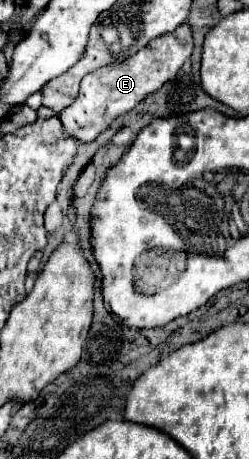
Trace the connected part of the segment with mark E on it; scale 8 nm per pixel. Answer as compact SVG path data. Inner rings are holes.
M187 23L179 25L171 33L163 33L151 41L143 51L139 49L135 55L125 59L123 63L115 63L109 67L101 67L81 81L81 89L77 99L59 115L63 129L69 137L79 141L93 141L99 133L103 133L115 117L133 109L139 101L143 101L149 93L155 93L161 85L165 85L181 65L191 57L193 51L193 33Z

